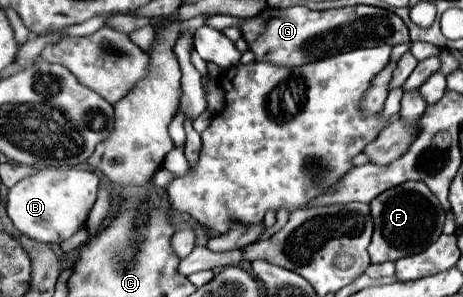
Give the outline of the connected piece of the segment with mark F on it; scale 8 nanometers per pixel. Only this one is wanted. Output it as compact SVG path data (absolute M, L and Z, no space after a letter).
M405 181L371 201L371 217L375 221L375 233L369 245L369 255L373 263L383 263L419 253L429 241L437 241L443 229L445 211L427 185L421 181Z

